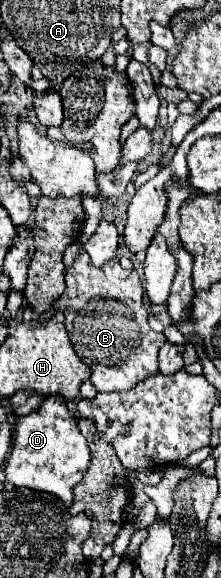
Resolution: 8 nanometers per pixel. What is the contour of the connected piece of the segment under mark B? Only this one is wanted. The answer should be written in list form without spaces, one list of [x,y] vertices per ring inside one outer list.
[[[82,250],[72,268],[66,270],[66,292],[58,300],[58,308],[66,316],[66,332],[76,354],[92,370],[90,382],[98,392],[126,392],[140,380],[158,374],[158,350],[166,338],[164,334],[156,334],[148,326],[148,308],[138,272],[124,270],[116,258],[106,262],[104,268],[96,268],[90,264],[90,258]]]

